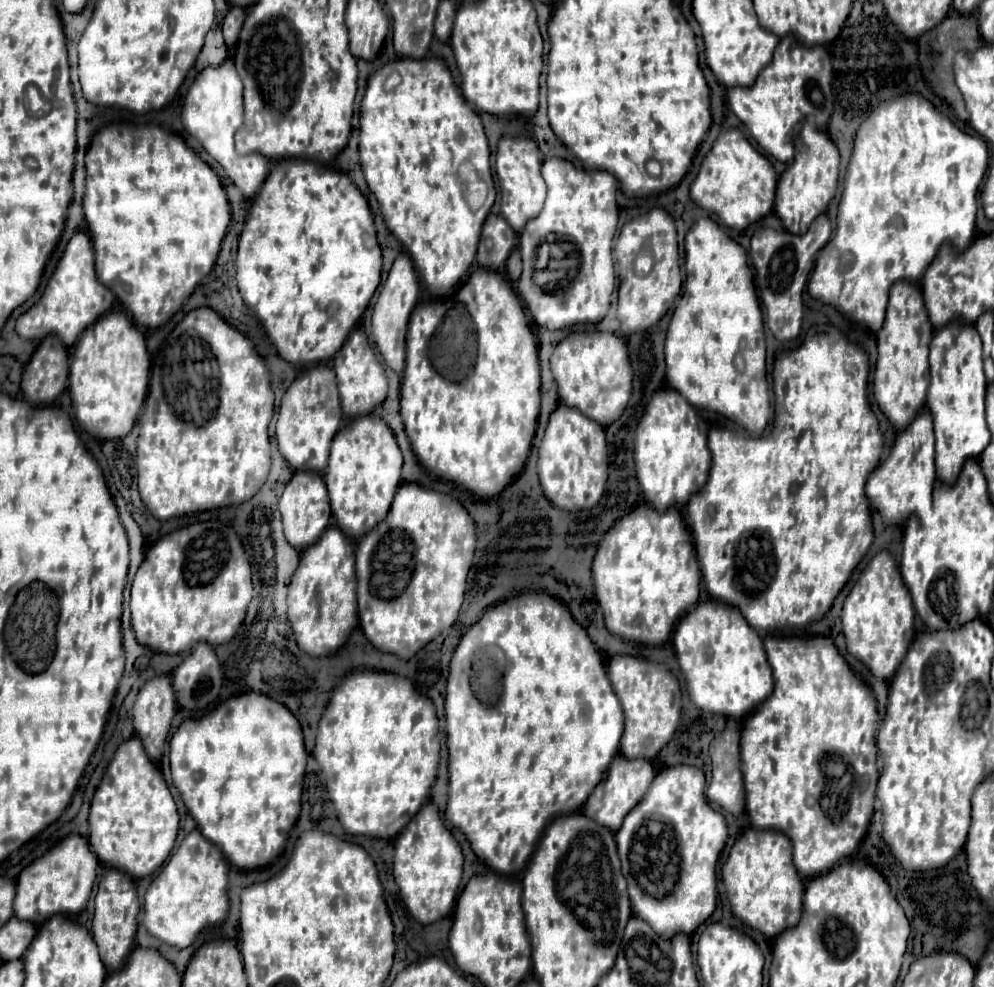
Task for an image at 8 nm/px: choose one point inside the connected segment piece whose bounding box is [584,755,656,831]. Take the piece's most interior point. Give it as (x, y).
(624, 784)

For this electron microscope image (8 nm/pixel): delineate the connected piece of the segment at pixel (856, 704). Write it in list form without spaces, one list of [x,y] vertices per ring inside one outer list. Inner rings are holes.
[[[808,635],[808,637],[764,637],[764,649],[768,655],[768,661],[774,669],[774,691],[768,699],[764,699],[752,713],[746,715],[744,727],[740,733],[740,751],[742,751],[742,775],[744,775],[744,789],[746,789],[746,813],[750,823],[756,829],[778,829],[784,835],[790,837],[794,845],[794,865],[798,873],[806,877],[814,877],[816,873],[826,873],[836,863],[848,859],[858,841],[864,837],[870,817],[874,811],[874,797],[876,797],[876,781],[878,781],[878,769],[876,769],[876,723],[878,723],[878,711],[876,711],[876,697],[872,689],[864,683],[862,677],[858,677],[852,667],[844,661],[840,651],[836,649],[834,641],[830,637],[822,635]]]

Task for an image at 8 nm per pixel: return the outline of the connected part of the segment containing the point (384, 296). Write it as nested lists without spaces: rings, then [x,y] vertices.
[[[400,253],[390,271],[388,277],[384,281],[384,287],[378,295],[378,301],[374,305],[374,313],[372,313],[372,333],[374,333],[374,341],[380,349],[380,353],[384,355],[386,363],[396,371],[402,373],[404,369],[404,361],[406,361],[406,329],[408,329],[408,319],[412,309],[418,303],[418,295],[420,295],[420,285],[416,279],[416,269],[412,267],[412,261],[408,259],[406,253]]]

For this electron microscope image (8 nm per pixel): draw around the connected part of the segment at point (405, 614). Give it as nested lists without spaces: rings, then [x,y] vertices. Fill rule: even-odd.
[[[400,483],[400,487],[396,489],[396,499],[392,501],[392,507],[388,509],[388,515],[384,517],[384,523],[378,523],[356,545],[356,577],[358,577],[360,627],[362,627],[364,635],[374,643],[374,647],[384,651],[384,653],[396,653],[396,655],[400,655],[404,659],[410,659],[418,649],[422,649],[426,643],[430,643],[434,637],[438,637],[444,629],[448,629],[458,619],[458,611],[460,611],[462,601],[464,601],[466,577],[468,577],[468,571],[470,571],[470,565],[472,565],[472,559],[474,559],[474,549],[476,549],[476,523],[474,523],[472,515],[468,513],[468,509],[456,497],[452,497],[448,493],[430,491],[428,487],[418,485],[418,483]]]

